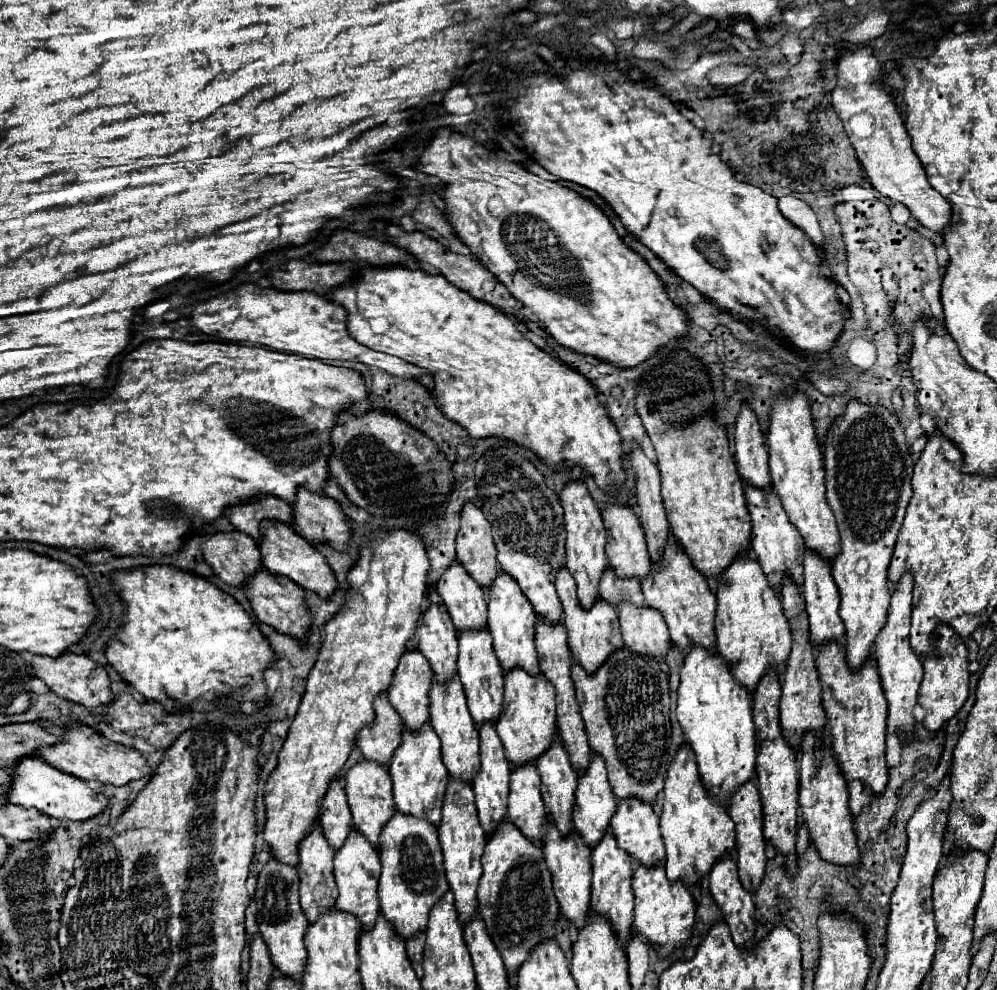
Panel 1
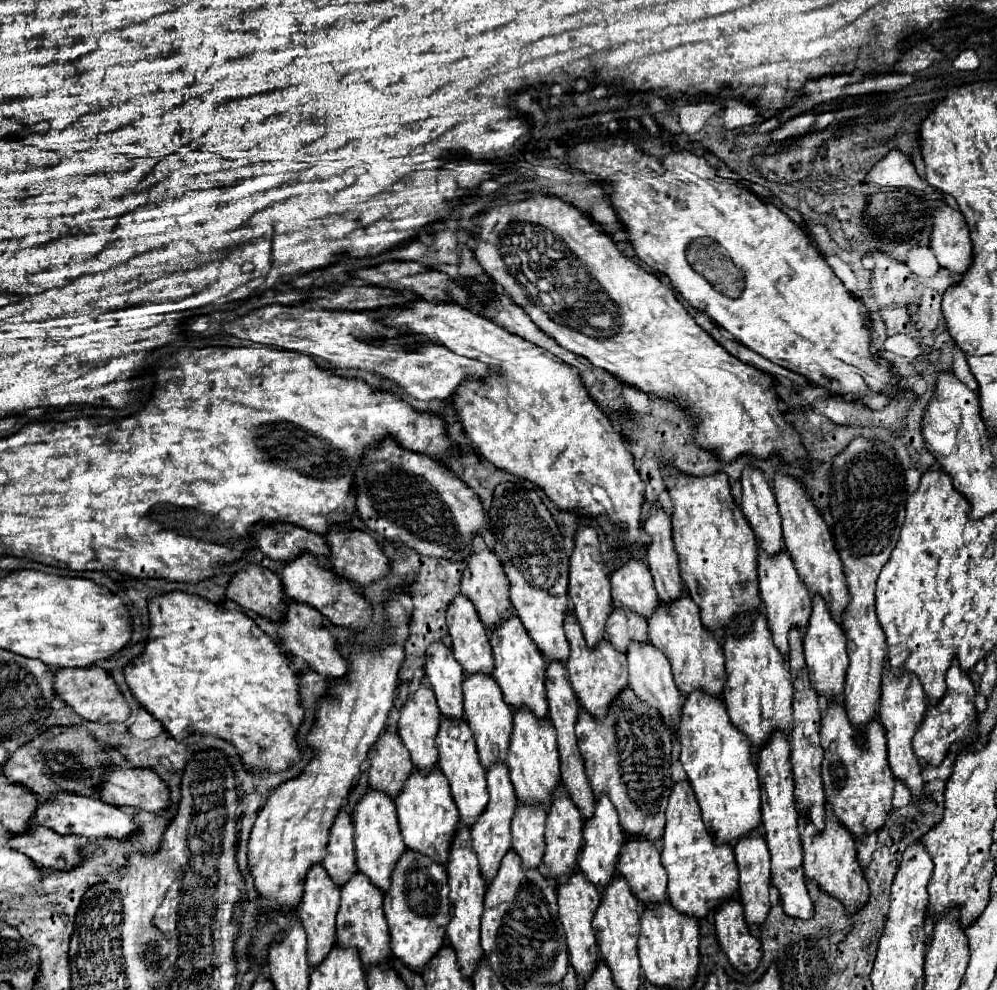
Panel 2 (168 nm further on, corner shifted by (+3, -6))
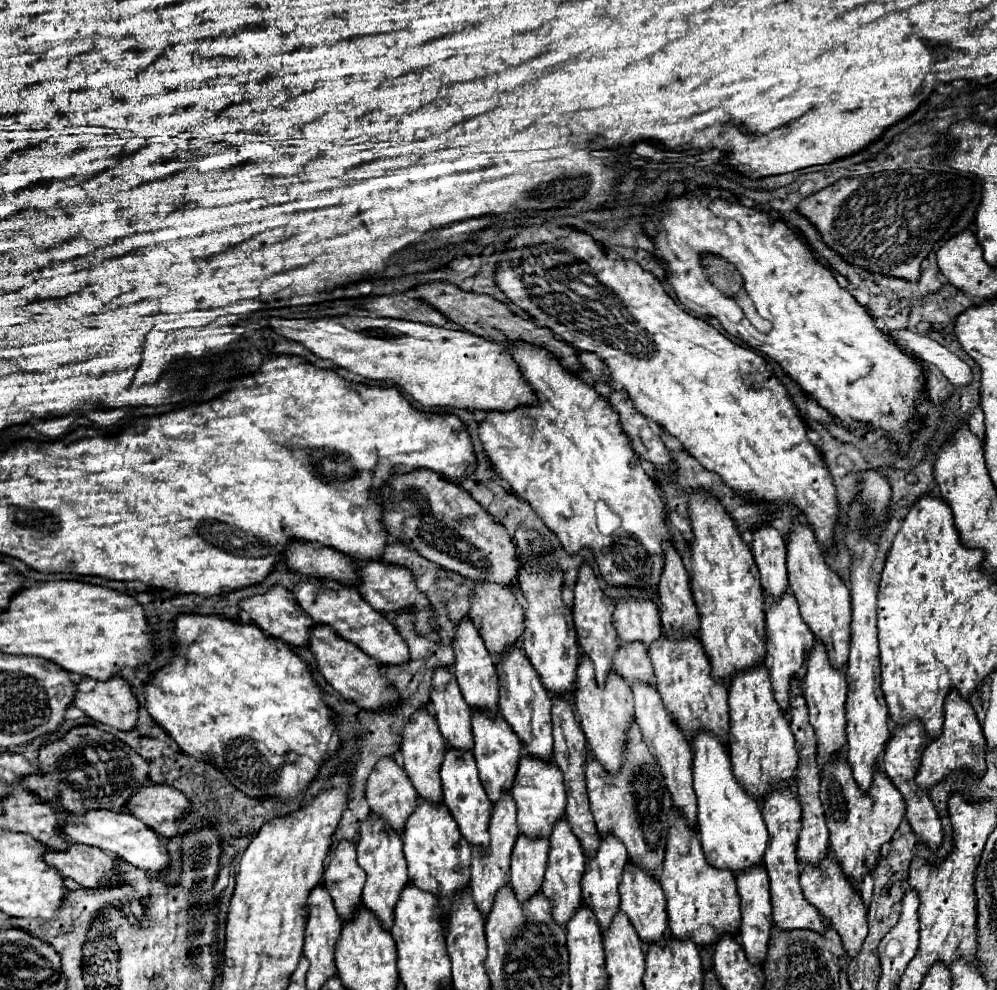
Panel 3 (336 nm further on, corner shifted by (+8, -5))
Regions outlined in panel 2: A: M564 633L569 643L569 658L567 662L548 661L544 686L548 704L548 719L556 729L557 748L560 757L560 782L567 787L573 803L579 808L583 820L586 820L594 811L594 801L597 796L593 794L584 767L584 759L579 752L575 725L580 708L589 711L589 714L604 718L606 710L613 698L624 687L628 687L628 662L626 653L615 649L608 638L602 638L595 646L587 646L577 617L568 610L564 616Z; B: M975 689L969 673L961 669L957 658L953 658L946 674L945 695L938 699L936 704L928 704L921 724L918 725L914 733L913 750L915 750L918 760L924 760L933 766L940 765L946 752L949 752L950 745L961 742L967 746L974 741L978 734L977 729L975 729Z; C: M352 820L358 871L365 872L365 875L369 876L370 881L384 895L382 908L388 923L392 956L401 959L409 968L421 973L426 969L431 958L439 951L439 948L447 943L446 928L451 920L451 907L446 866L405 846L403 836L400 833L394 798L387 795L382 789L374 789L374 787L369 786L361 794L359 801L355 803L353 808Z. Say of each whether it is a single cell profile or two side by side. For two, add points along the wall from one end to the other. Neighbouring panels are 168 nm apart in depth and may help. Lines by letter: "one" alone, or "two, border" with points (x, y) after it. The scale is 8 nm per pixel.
A: two, border (564, 662), (567, 678), (580, 707)
B: one
C: two, border (407, 847), (394, 863), (389, 874), (389, 885), (383, 892)

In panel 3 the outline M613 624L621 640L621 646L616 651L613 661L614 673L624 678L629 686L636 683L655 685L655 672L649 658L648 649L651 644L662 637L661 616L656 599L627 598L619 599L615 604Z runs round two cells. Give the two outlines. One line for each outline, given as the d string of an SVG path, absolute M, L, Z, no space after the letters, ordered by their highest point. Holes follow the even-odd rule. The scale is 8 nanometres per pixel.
M619 599L615 604L613 624L623 645L642 643L649 649L663 635L656 599Z
M642 643L621 644L614 656L613 671L624 678L629 686L636 683L655 685L649 651Z

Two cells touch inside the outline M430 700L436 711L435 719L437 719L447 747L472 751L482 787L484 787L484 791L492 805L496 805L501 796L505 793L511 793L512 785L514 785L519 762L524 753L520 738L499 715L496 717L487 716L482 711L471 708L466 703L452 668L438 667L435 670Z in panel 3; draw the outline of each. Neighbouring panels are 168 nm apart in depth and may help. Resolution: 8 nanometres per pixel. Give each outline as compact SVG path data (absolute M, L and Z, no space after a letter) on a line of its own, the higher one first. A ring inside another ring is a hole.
M438 667L432 679L430 700L447 747L472 751L472 709L462 697L452 668Z
M472 709L472 713L471 724L474 735L472 755L476 761L482 787L484 787L492 805L496 805L501 796L511 793L519 762L524 753L523 745L518 735L508 727L508 723L499 715L491 717L475 709Z

